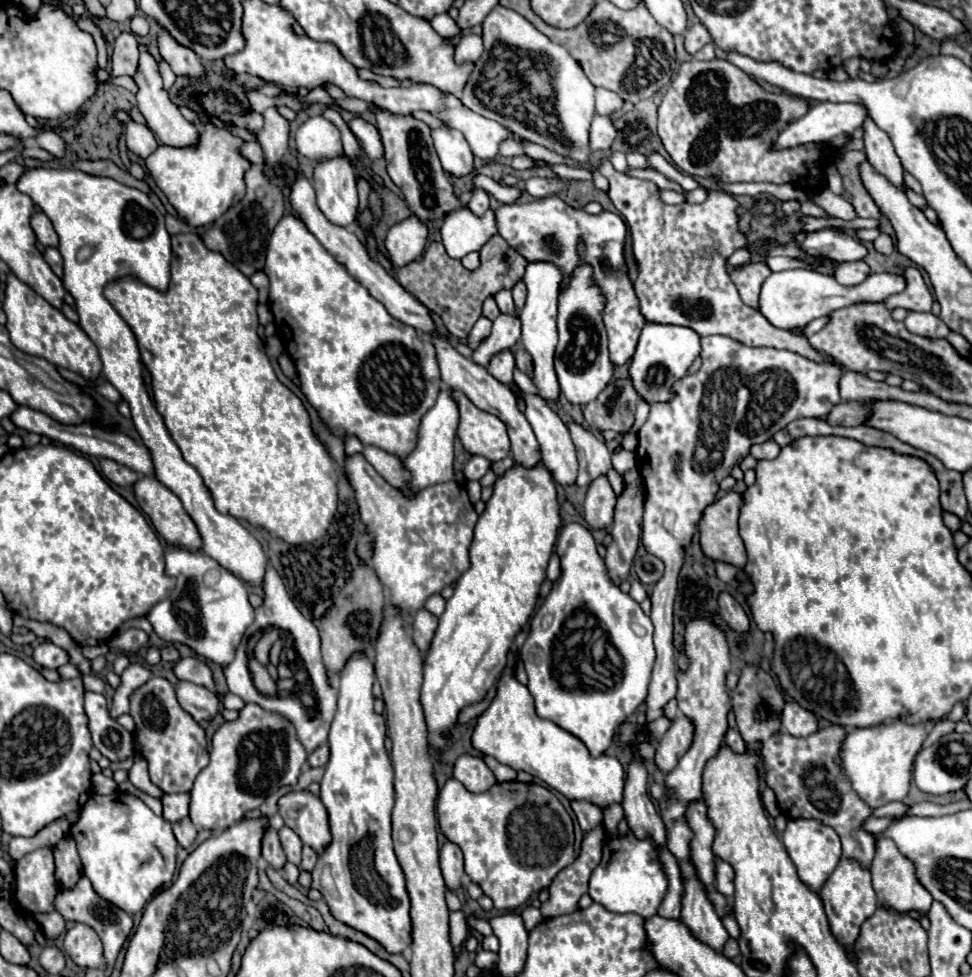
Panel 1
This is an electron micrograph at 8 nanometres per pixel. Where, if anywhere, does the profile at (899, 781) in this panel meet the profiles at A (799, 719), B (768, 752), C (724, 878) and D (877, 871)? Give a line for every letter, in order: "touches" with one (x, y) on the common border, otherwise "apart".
A: apart
B: touches (847, 776)
C: apart
D: apart

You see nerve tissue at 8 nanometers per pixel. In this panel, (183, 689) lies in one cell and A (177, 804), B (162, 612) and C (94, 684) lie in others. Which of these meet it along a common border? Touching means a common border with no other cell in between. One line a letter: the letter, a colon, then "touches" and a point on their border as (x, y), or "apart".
A: apart
B: apart
C: apart

